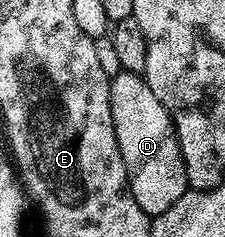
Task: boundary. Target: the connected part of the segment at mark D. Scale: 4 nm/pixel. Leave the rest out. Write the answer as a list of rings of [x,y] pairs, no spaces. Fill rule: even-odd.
[[[121,71],[111,77],[111,113],[117,146],[127,167],[127,179],[137,206],[152,218],[165,214],[165,210],[170,210],[188,193],[185,166],[173,126],[140,73]]]

